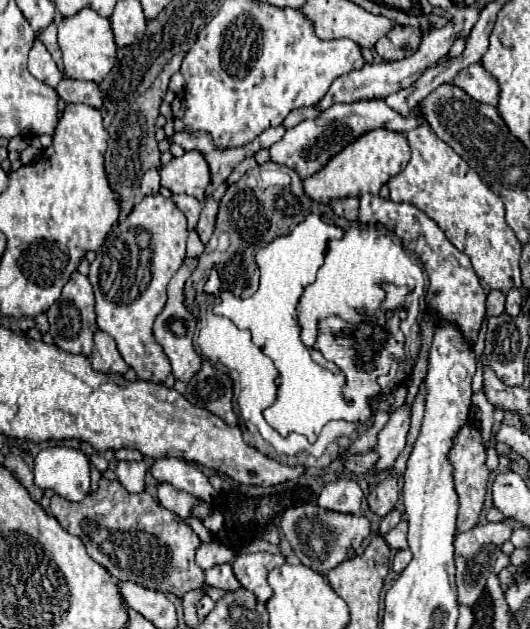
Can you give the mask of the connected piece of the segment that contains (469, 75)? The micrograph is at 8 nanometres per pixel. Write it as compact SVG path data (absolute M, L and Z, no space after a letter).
M472 64L464 70L460 70L458 76L454 78L454 84L458 88L462 88L468 96L472 96L476 102L498 106L500 86L498 86L496 78L492 78L492 74L488 74L488 70L484 70L484 66Z

